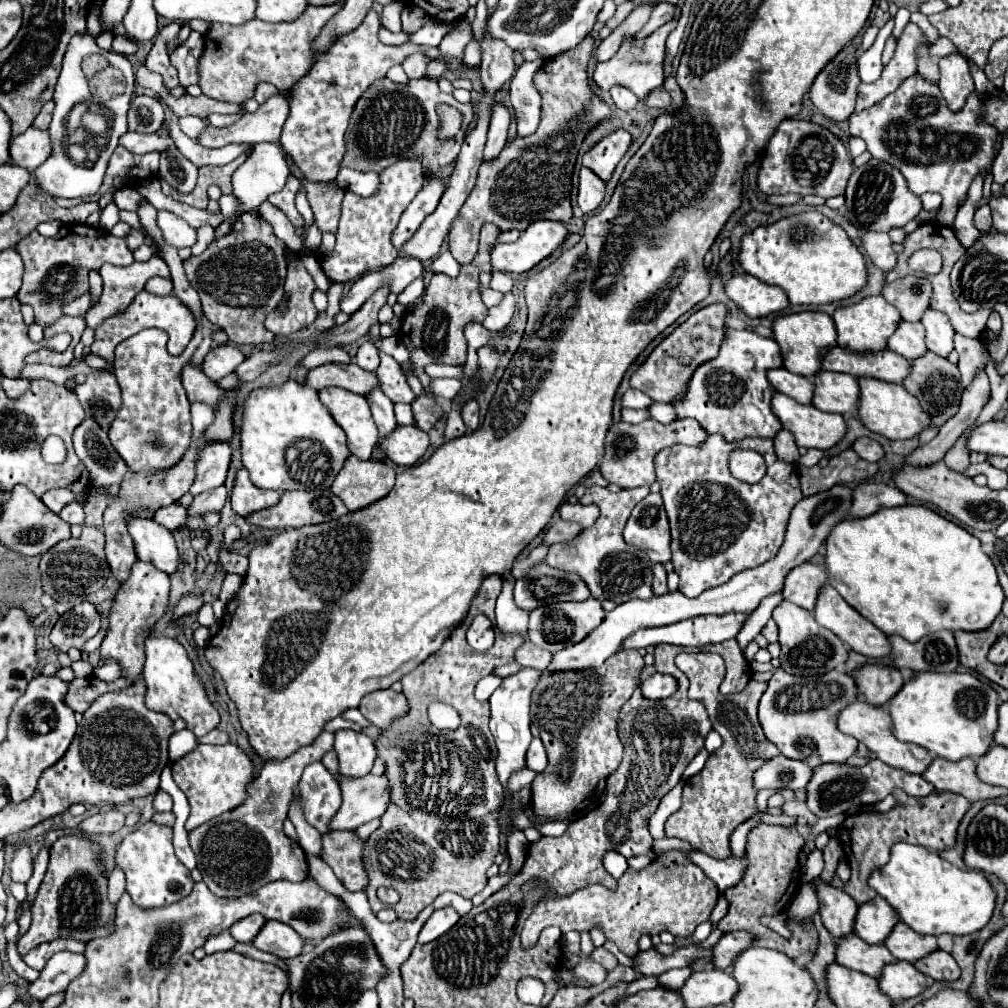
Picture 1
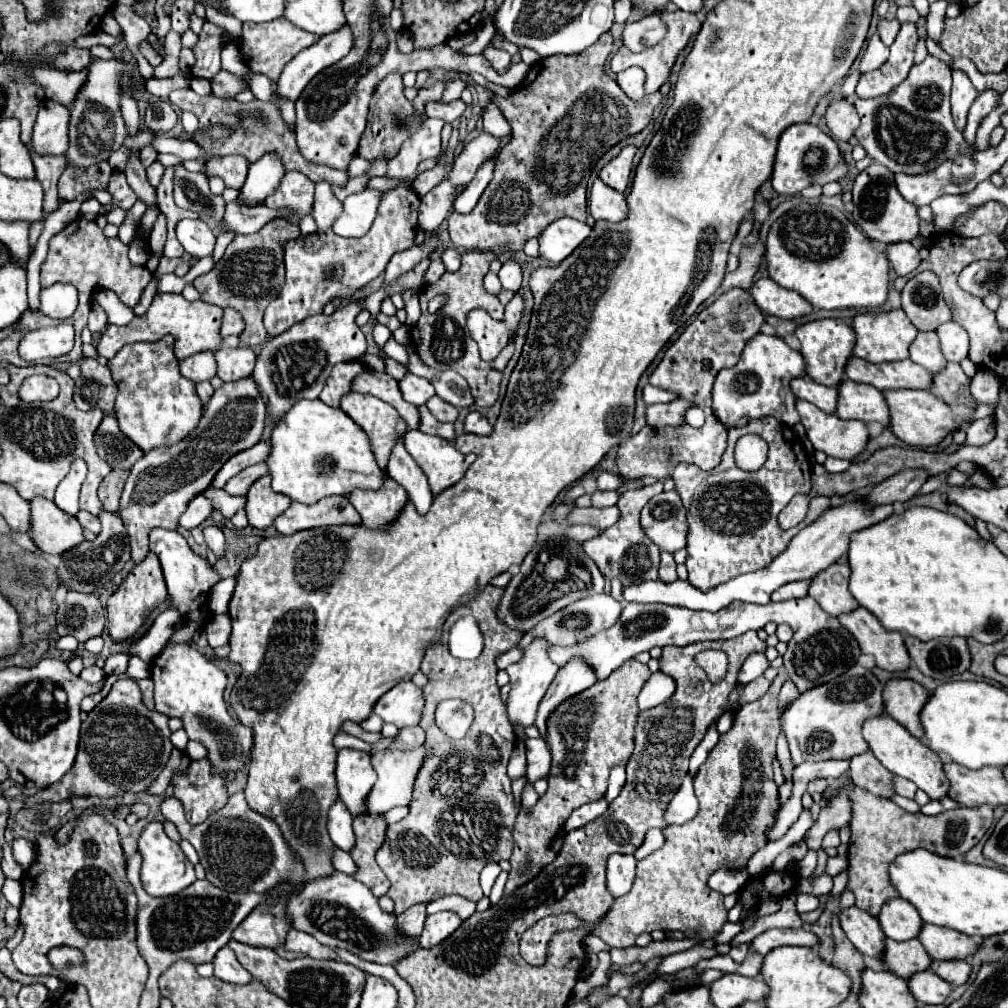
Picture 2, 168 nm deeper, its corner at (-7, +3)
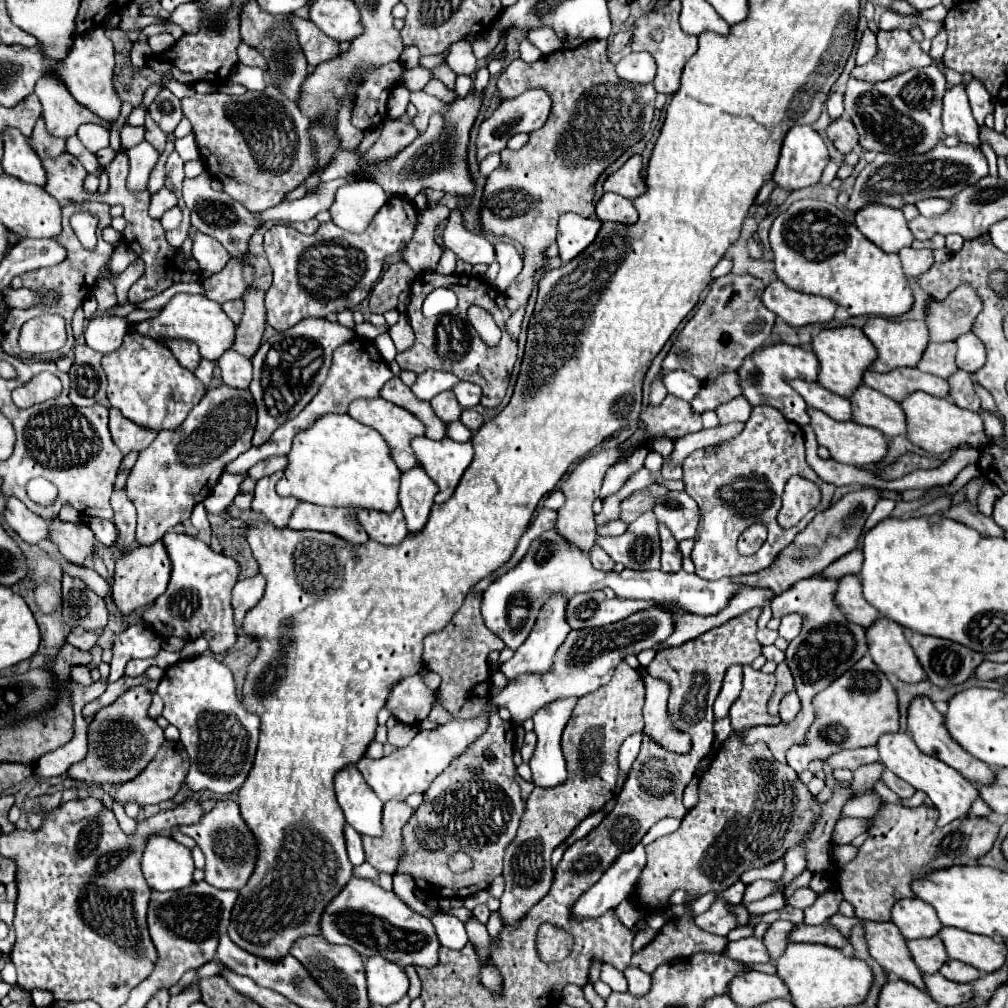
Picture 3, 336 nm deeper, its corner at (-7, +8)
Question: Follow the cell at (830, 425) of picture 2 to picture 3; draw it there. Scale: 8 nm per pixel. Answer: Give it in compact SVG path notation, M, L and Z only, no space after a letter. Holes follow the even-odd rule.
M810 408L810 426L814 428L816 436L818 436L818 444L828 448L830 450L830 456L836 460L836 462L842 462L842 464L850 464L850 466L868 466L868 464L876 464L876 462L882 462L888 454L888 440L882 432L876 432L874 428L868 428L868 426L860 426L856 422L836 422L834 418L826 416L824 412L820 410L814 410Z

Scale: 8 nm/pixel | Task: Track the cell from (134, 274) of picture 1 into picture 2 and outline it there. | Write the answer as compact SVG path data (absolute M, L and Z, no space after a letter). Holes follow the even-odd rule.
M164 213L158 215L156 223L154 223L154 229L150 233L150 249L156 257L162 257L164 255L164 243L166 243L166 217Z

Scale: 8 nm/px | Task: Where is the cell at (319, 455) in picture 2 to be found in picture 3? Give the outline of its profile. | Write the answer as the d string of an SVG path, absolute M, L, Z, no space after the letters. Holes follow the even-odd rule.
M326 414L318 418L308 430L300 432L294 438L292 450L288 454L288 468L284 478L276 484L280 496L294 496L302 502L320 504L320 506L348 506L348 508L366 508L376 512L394 512L398 508L398 486L402 472L390 456L388 442L370 426L356 422L348 414Z

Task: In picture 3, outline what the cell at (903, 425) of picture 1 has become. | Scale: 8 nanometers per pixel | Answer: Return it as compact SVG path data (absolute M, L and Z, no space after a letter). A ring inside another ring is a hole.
M914 392L912 396L908 396L902 404L906 418L908 418L908 434L906 438L920 446L922 450L930 452L930 454L944 454L944 452L954 452L958 446L968 444L972 448L986 448L988 446L988 438L984 434L984 422L982 416L978 412L970 412L970 410L962 410L956 404L948 402L946 398L936 398L936 396L928 396L926 392Z

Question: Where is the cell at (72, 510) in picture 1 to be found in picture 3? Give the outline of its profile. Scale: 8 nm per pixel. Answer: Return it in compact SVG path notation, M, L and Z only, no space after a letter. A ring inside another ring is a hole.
M88 518L88 526L96 534L98 542L104 546L114 546L118 540L118 528L112 520L100 520L100 518Z

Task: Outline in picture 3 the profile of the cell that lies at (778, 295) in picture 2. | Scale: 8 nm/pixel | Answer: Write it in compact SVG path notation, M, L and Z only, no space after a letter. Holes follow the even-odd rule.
M772 280L766 286L762 300L768 310L772 310L778 318L794 328L806 324L826 324L834 318L834 312L838 308L834 300L796 292L780 280Z

